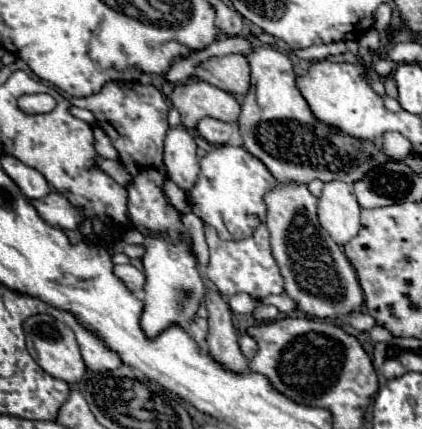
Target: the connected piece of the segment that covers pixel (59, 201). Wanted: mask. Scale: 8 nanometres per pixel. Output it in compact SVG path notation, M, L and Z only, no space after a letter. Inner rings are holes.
M50 191L44 199L30 203L38 211L38 215L50 225L58 225L62 229L76 229L82 223L82 213L72 207L70 201L60 193Z

